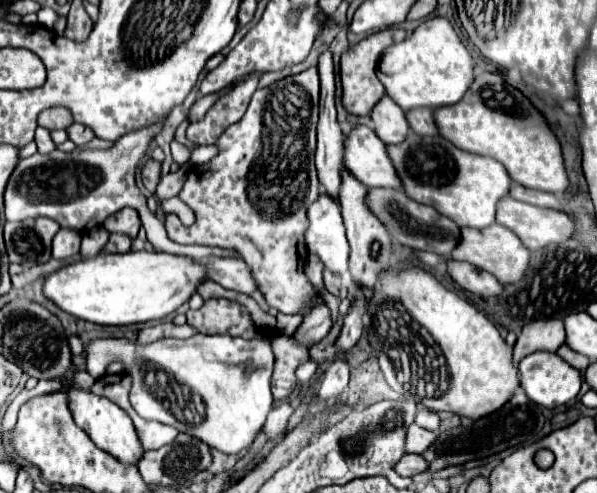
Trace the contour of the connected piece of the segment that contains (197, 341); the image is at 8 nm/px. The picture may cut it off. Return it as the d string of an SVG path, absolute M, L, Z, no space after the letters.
M195 334L185 340L163 338L155 344L137 344L129 338L97 338L91 340L85 348L87 372L93 378L99 378L99 364L121 362L123 372L131 376L131 406L145 420L157 420L169 424L183 434L191 434L213 450L223 450L225 454L239 454L243 448L251 446L257 434L263 430L265 418L273 408L273 396L269 380L273 374L275 356L267 340L243 340L233 336L205 336Z

